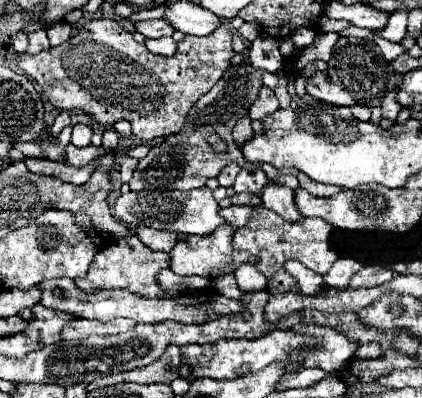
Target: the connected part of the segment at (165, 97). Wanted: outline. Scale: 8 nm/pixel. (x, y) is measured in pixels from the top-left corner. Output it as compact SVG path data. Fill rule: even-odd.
M99 18L87 22L75 36L71 36L61 46L49 48L41 54L19 56L21 70L31 76L47 96L47 100L59 110L81 110L93 116L101 126L113 126L117 120L129 120L133 126L133 134L141 142L151 142L159 136L169 136L179 132L185 124L187 112L193 102L197 102L203 94L211 90L211 86L221 78L225 68L231 64L233 48L231 48L231 30L227 26L217 28L213 34L197 38L185 36L177 44L177 52L173 56L159 56L145 48L145 44L135 42L133 34L119 26L117 20Z

